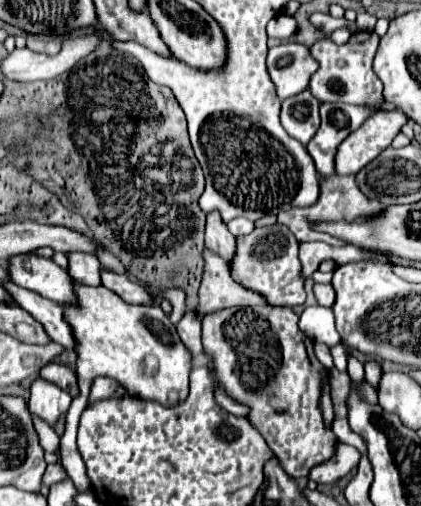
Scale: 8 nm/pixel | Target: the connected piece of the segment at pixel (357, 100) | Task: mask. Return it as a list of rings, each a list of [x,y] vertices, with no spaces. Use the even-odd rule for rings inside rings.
[[[355,31],[345,45],[333,43],[329,37],[315,41],[309,51],[311,57],[319,63],[319,69],[311,77],[311,93],[321,103],[349,103],[357,107],[375,107],[383,105],[383,83],[373,73],[373,59],[379,47],[377,33]]]

